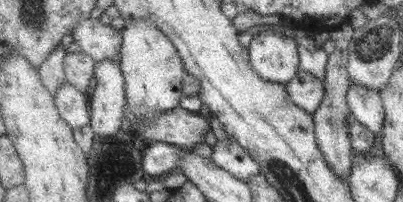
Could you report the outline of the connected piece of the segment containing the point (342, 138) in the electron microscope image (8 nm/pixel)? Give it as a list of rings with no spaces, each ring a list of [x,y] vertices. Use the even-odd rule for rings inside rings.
[[[348,22],[342,23],[329,30],[329,40],[335,42],[335,49],[327,55],[325,73],[323,76],[323,97],[316,110],[311,114],[313,118],[314,136],[318,150],[322,153],[328,166],[333,168],[337,177],[346,181],[351,165],[352,147],[348,134],[347,114],[349,108],[345,101],[348,90],[349,74],[347,73],[347,46],[353,35],[353,29]]]

